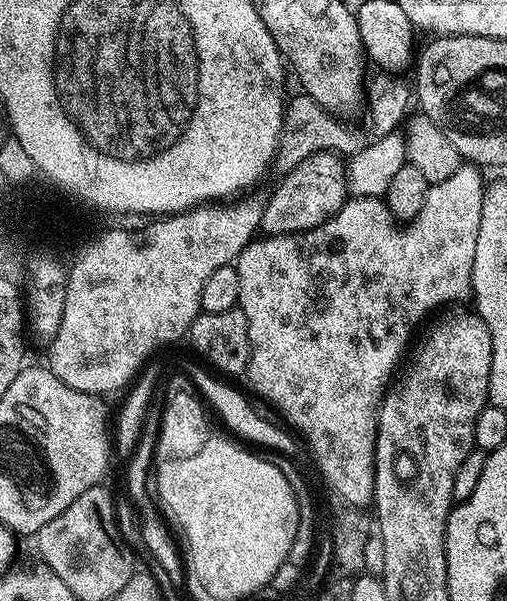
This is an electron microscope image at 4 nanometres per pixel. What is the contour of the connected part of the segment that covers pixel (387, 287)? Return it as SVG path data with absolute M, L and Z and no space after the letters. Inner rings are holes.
M462 165L447 181L432 184L429 188L427 201L423 201L423 209L412 221L402 225L393 218L389 206L384 198L365 196L362 198L350 197L339 209L337 215L332 215L317 227L309 231L294 231L292 235L266 235L256 238L241 250L235 260L239 273L239 297L237 302L242 313L247 317L247 325L251 333L251 357L247 380L253 386L254 396L262 395L279 414L280 418L294 432L301 431L300 438L309 442L313 455L317 458L317 467L321 475L333 486L333 491L339 498L353 509L365 509L373 503L375 489L375 441L377 440L377 414L389 384L393 382L410 350L409 342L417 331L417 326L428 317L432 311L445 307L448 303L457 303L460 299L468 300L473 293L471 285L471 265L475 261L475 240L479 234L479 213L483 213L483 193L487 186L487 179L482 172L473 165Z

